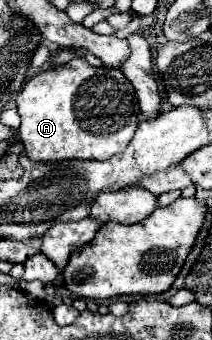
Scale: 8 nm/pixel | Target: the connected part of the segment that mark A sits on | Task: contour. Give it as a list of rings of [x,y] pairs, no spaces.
[[[83,57],[25,83],[17,97],[17,111],[21,115],[19,139],[33,161],[105,161],[123,153],[139,125],[139,103],[127,77],[119,69],[91,67]]]

